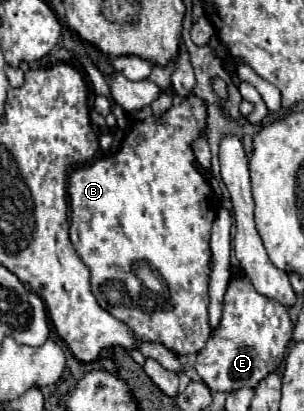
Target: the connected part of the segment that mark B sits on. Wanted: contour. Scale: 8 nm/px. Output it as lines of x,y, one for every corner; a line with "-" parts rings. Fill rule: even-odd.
197,96
173,98
173,108
159,120
151,110
131,114
133,130
125,136
117,154
79,166
69,176
71,242
83,264
91,270
91,292
111,316
125,322
141,340
165,344
175,354
197,354
209,340
209,266
211,224
217,216
217,198
209,182
195,166
189,142
205,132
207,110
-
147,264
157,278
157,294
147,290
137,266

